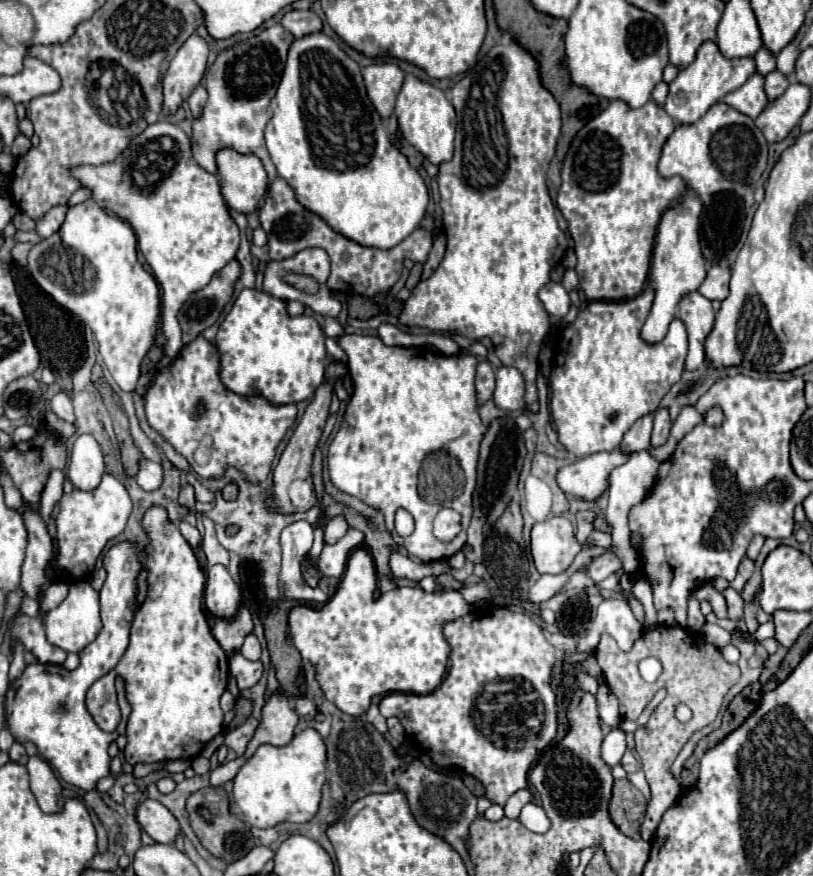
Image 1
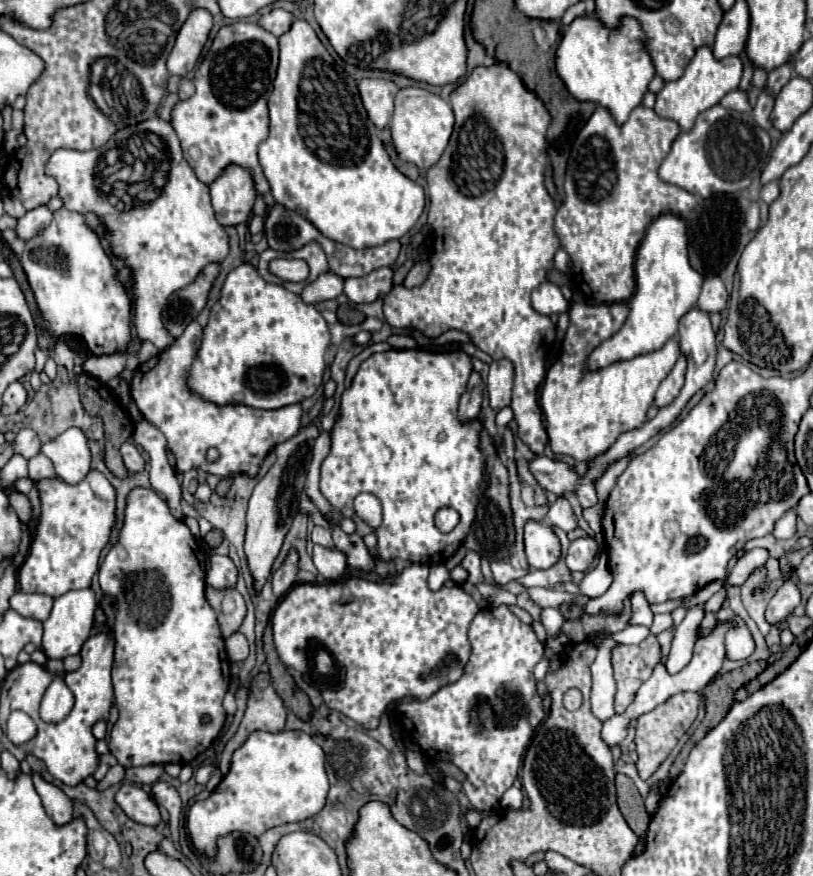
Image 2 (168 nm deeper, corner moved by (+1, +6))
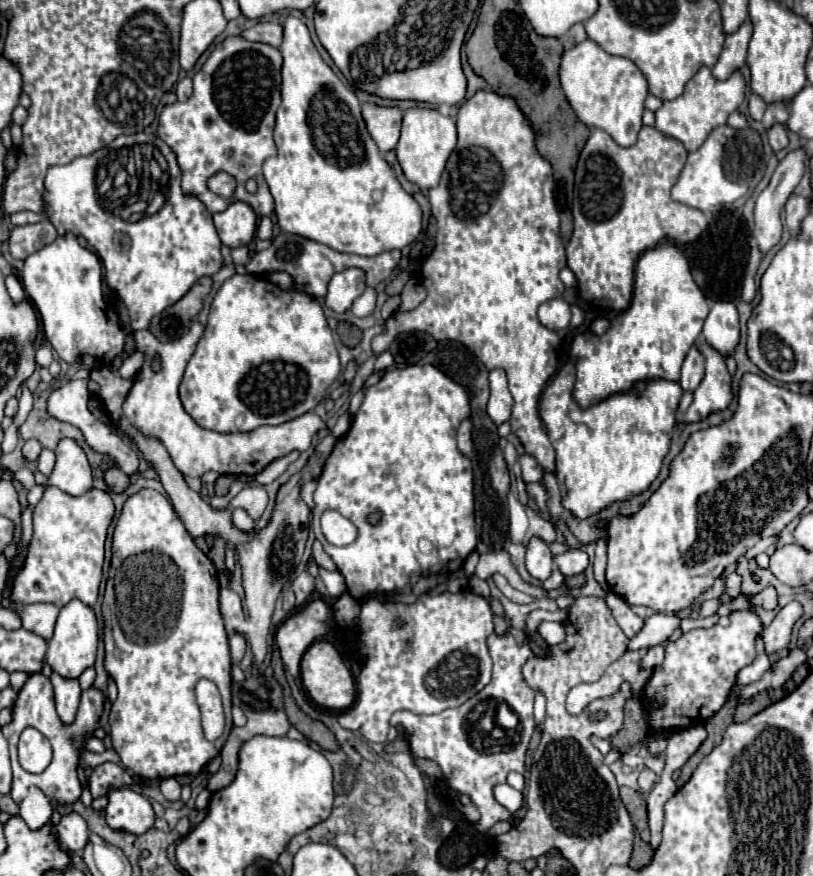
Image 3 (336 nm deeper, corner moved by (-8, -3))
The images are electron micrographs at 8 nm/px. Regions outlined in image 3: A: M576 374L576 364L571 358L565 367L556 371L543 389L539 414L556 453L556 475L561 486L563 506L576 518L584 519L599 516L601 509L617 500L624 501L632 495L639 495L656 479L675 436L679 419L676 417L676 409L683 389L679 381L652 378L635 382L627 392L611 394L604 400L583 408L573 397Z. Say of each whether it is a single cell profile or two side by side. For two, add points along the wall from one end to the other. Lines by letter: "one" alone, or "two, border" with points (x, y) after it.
A: one

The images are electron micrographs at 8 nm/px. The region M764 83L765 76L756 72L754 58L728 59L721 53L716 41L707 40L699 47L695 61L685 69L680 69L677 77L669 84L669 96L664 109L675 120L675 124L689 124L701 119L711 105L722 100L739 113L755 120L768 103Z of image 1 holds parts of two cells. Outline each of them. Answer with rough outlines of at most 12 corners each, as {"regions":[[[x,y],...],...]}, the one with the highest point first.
{"regions":[[[716,41],[669,84],[664,109],[695,123],[755,73],[728,59]],[[756,72],[722,101],[755,120],[768,103]]]}

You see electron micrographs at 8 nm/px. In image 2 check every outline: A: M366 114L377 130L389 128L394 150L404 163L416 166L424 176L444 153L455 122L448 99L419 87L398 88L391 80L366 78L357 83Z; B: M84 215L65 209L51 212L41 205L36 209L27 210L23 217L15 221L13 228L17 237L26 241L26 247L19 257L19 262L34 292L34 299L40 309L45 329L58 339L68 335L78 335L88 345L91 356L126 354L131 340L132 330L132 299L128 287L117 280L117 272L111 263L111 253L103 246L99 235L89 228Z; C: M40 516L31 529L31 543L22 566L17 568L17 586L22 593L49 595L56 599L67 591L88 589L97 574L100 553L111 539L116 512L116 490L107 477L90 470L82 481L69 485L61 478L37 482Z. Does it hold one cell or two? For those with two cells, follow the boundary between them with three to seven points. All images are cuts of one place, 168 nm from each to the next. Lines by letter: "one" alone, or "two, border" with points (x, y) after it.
A: two, border (399, 89), (394, 97), (393, 110), (388, 123), (389, 127)
B: two, border (53, 212), (49, 224), (26, 241)
C: one

